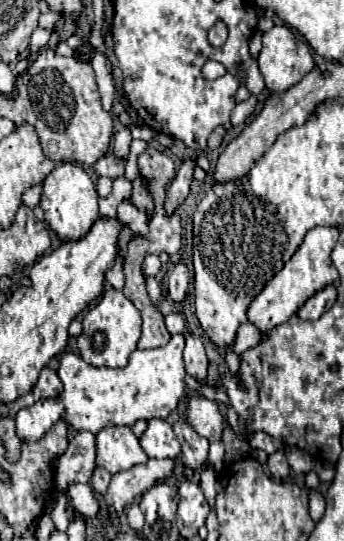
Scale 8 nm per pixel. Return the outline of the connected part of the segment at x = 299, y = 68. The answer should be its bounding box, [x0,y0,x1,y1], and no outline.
[258,25,314,93]

